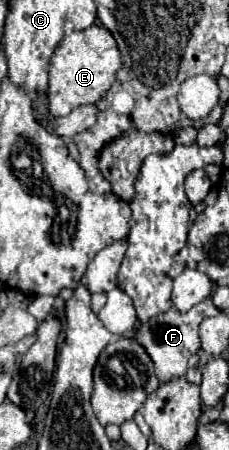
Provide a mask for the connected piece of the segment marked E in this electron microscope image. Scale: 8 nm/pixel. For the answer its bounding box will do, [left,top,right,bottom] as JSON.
[47,24,121,118]

